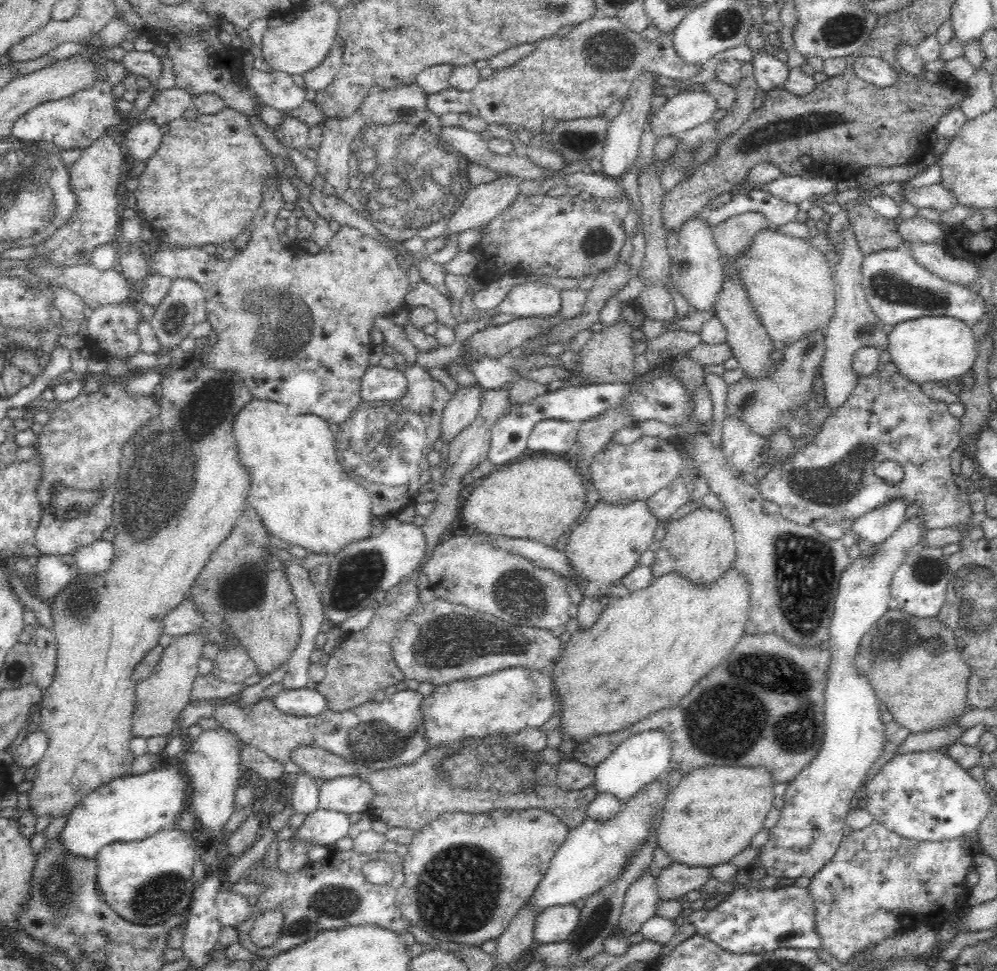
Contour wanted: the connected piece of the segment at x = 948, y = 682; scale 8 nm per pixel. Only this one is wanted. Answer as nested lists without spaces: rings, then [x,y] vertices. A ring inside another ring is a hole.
[[[893,606],[862,637],[855,658],[856,668],[874,688],[884,711],[893,714],[893,720],[908,728],[910,733],[939,729],[940,726],[956,724],[967,704],[970,667],[962,660],[956,649],[953,632],[936,617],[918,618]]]

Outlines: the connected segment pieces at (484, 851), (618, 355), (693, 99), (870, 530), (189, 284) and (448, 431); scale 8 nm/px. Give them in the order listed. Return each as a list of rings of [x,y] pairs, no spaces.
[[[540,808],[490,810],[474,816],[464,812],[446,812],[426,828],[416,831],[409,844],[408,854],[403,858],[405,882],[398,890],[396,905],[412,925],[440,940],[479,946],[486,940],[497,939],[514,914],[534,895],[569,830],[558,817]]]
[[[620,316],[618,322],[611,326],[602,326],[602,330],[594,332],[591,340],[580,352],[579,374],[588,378],[594,384],[632,381],[636,376],[635,359],[636,349],[630,336],[634,330],[642,330],[640,323],[630,323]]]
[[[681,91],[667,99],[652,120],[656,136],[678,136],[688,128],[704,124],[719,109],[716,99],[704,91]]]
[[[896,496],[886,504],[863,514],[851,526],[855,538],[864,538],[872,544],[884,542],[896,530],[896,526],[900,526],[905,519],[907,504],[908,500],[903,496]]]
[[[184,277],[172,280],[171,288],[164,296],[163,302],[156,307],[154,316],[149,320],[161,347],[160,351],[165,347],[169,350],[180,347],[181,342],[191,336],[192,329],[207,320],[205,300],[204,291],[196,281]]]
[[[477,383],[472,386],[460,386],[451,394],[441,421],[441,434],[445,444],[476,419],[484,390]]]

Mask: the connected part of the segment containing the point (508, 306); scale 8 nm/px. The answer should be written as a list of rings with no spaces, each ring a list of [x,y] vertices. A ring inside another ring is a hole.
[[[537,280],[516,284],[508,295],[494,308],[494,315],[501,313],[516,317],[552,317],[561,310],[561,295],[552,286]]]

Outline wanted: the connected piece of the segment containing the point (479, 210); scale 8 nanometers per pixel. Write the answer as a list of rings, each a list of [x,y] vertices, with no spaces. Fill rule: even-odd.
[[[500,174],[496,180],[486,182],[478,186],[472,186],[465,194],[455,212],[448,221],[445,236],[455,238],[458,232],[468,230],[468,228],[478,228],[486,226],[493,218],[496,218],[502,211],[510,206],[518,195],[521,194],[520,185],[528,178],[512,176],[511,174]]]

